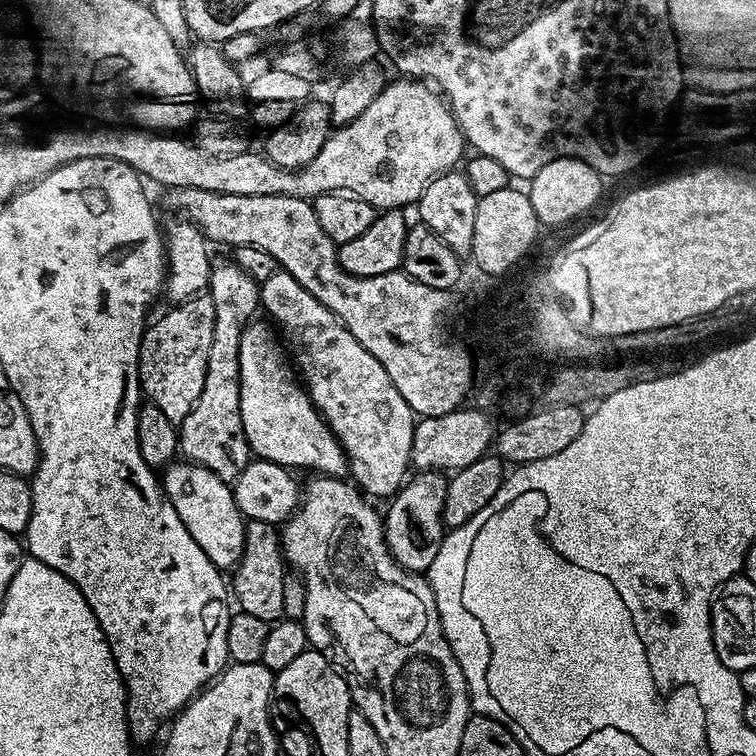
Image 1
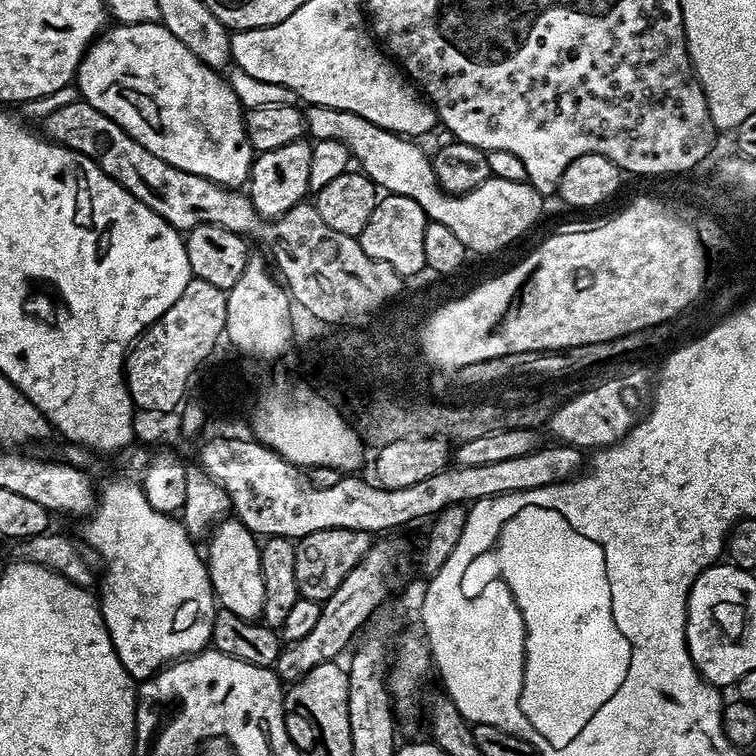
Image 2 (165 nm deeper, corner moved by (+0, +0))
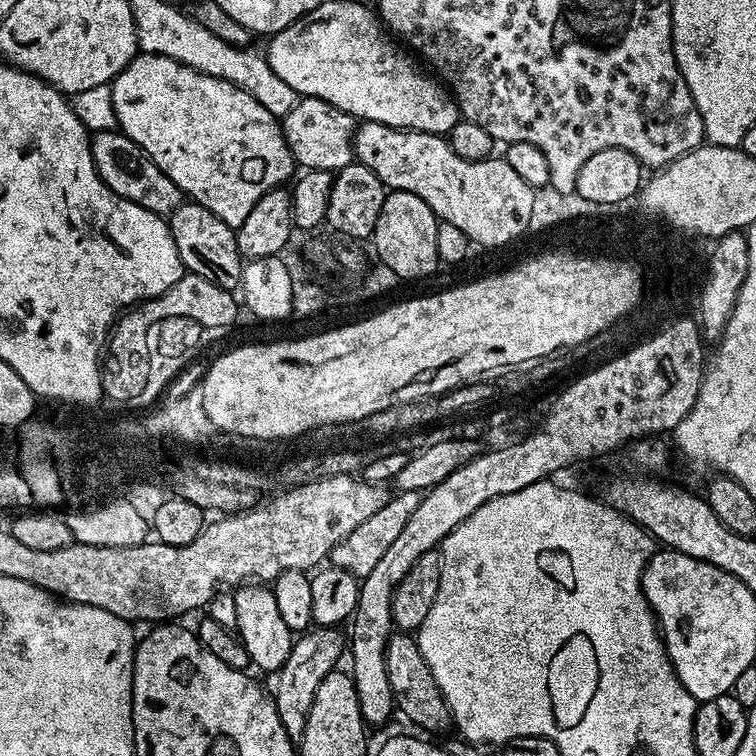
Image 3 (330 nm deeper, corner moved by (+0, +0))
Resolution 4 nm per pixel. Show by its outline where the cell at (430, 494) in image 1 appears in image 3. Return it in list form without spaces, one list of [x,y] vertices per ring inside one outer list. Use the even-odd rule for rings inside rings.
[[[313,627],[311,630],[297,635],[292,642],[290,654],[286,654],[286,662],[274,674],[276,688],[274,699],[278,718],[282,718],[282,726],[292,741],[299,742],[306,730],[306,718],[310,718],[310,706],[314,706],[314,694],[326,674],[337,671],[340,655],[346,652],[346,636],[340,633],[339,627]]]

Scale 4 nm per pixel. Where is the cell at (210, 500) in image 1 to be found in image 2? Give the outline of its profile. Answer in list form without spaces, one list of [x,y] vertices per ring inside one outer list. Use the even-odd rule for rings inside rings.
[[[224,518],[217,523],[207,537],[208,552],[206,563],[212,590],[220,608],[238,614],[238,618],[259,621],[264,615],[266,586],[262,582],[262,562],[260,561],[261,541],[242,521]]]

